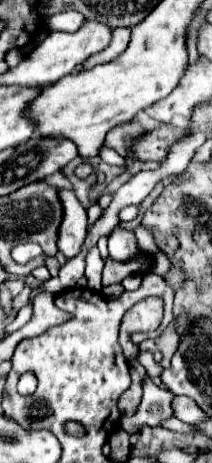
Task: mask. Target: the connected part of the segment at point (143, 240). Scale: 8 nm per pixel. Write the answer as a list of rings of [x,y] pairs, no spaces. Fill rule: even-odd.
[[[137,227],[137,229],[135,229],[135,237],[137,237],[139,247],[141,247],[141,251],[143,251],[143,253],[151,255],[151,253],[155,253],[155,251],[157,251],[157,247],[155,247],[155,243],[153,243],[153,237],[151,237],[143,227]]]

